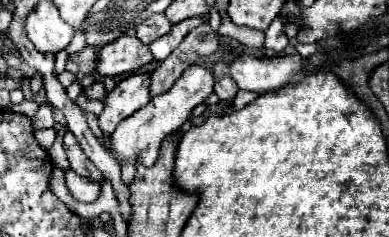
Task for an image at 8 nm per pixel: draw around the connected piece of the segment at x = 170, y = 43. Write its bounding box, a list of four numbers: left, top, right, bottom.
[150,21,204,61]

